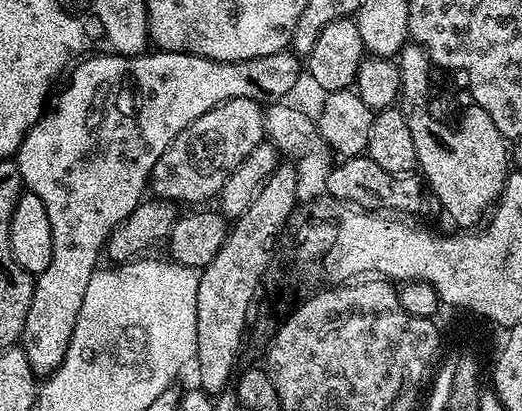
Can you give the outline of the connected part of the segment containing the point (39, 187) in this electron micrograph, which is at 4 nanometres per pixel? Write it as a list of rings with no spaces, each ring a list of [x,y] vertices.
[[[147,51],[137,57],[100,53],[87,55],[73,66],[69,74],[70,82],[53,94],[40,120],[24,135],[16,154],[22,184],[44,203],[52,231],[52,261],[43,273],[37,274],[32,303],[28,307],[28,319],[20,338],[20,347],[28,355],[28,363],[38,379],[49,377],[58,370],[60,363],[64,363],[64,355],[68,355],[68,343],[72,343],[72,331],[76,331],[80,303],[84,303],[84,291],[88,291],[88,279],[92,279],[99,268],[98,256],[103,256],[110,232],[117,227],[114,221],[114,117],[106,121],[106,137],[102,137],[98,145],[94,145],[94,141],[86,141],[86,77],[94,77],[94,73],[102,77],[102,69],[106,69],[110,77],[114,77],[114,69],[124,69],[124,77],[138,77],[138,95],[150,93],[150,99],[160,97],[164,101],[164,143],[172,143],[172,139],[176,139],[184,127],[200,119],[200,115],[212,111],[212,107],[230,99],[274,103],[289,98],[286,96],[297,87],[298,76],[304,73],[303,62],[294,51],[260,55],[256,59],[235,62],[214,61],[189,51]]]

